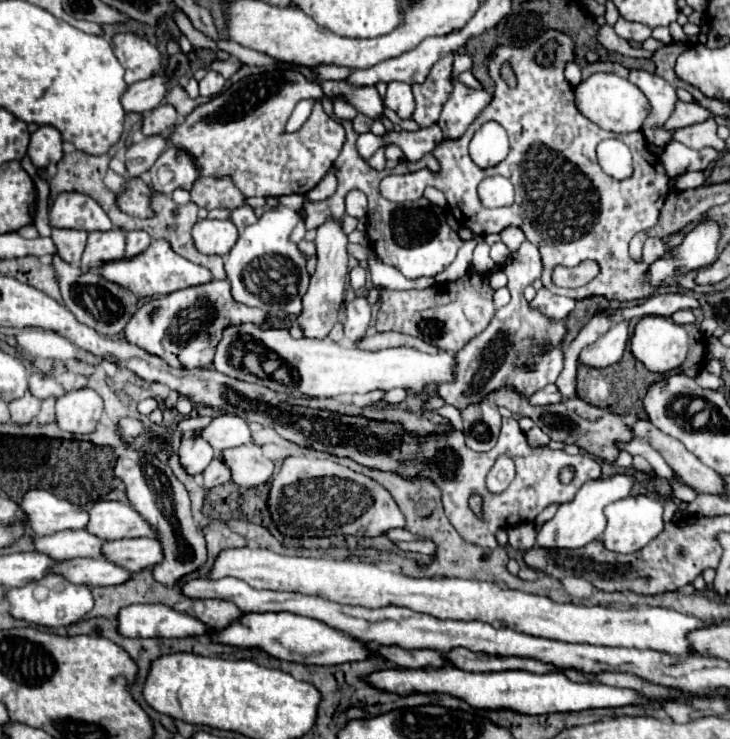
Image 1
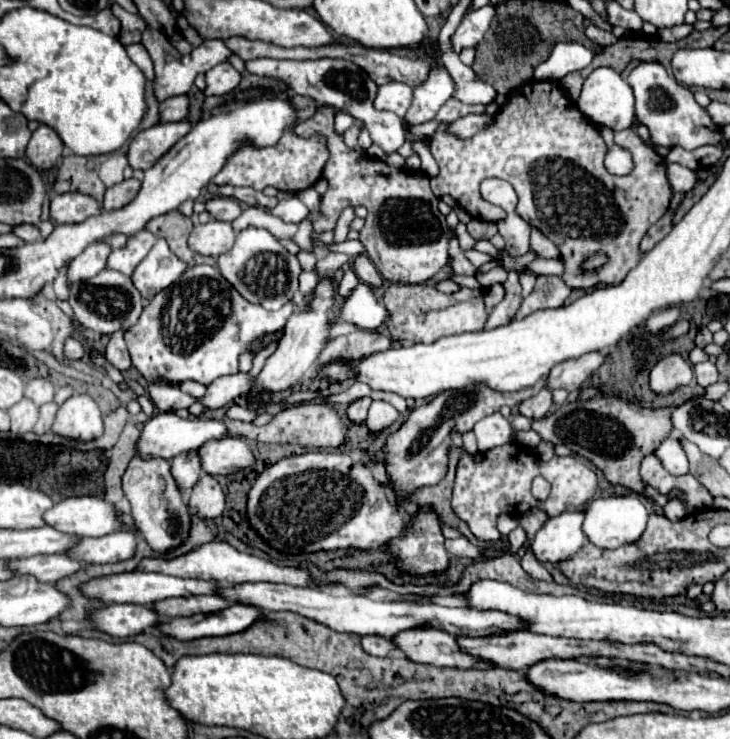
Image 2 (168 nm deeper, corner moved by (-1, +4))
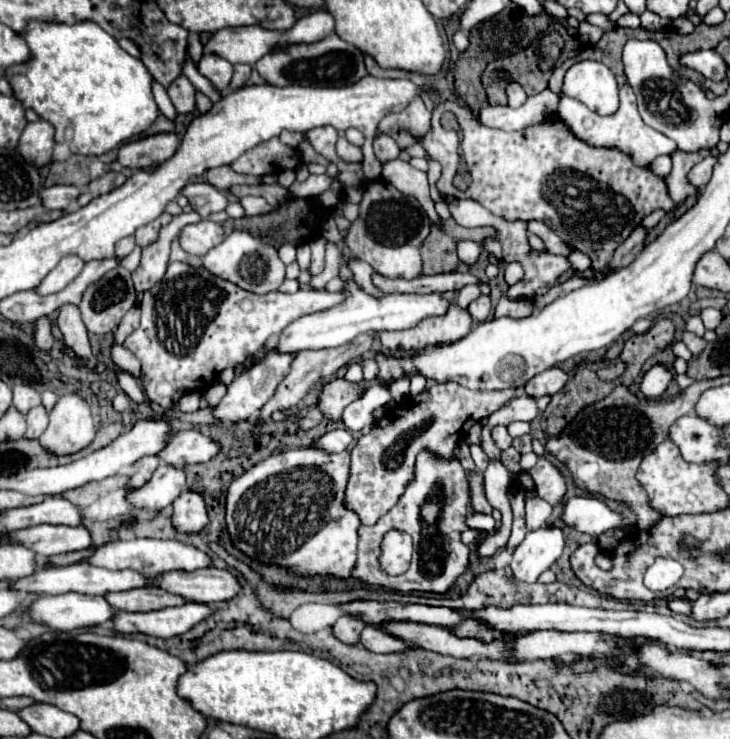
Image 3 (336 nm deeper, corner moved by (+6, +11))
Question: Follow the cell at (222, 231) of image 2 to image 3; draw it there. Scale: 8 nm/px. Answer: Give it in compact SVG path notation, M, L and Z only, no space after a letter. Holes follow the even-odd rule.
M212 220L190 224L180 232L180 246L196 256L204 256L210 248L224 240L224 230Z

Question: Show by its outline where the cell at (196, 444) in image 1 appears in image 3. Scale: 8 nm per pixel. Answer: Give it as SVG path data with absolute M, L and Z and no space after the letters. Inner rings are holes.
M158 466L144 486L136 490L126 486L126 500L136 510L164 510L182 494L184 484L186 474L182 468Z

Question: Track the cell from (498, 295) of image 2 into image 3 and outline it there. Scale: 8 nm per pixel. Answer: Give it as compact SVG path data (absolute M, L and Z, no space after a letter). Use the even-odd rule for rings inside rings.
M488 296L476 298L476 300L468 306L468 312L470 312L472 320L484 322L484 320L488 318L488 314L490 314L490 298L488 298Z

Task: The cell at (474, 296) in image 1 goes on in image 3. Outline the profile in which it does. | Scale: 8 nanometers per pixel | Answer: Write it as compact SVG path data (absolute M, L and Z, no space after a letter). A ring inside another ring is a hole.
M454 292L444 294L452 300L452 308L446 316L422 320L416 328L400 330L400 332L380 332L380 340L388 350L404 350L404 352L420 352L428 346L444 346L456 340L462 340L470 328L472 318L468 310L460 310L454 302Z

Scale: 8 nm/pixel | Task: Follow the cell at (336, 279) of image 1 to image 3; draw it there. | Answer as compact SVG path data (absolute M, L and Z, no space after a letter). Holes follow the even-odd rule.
M270 352L270 354L266 354L266 358L262 362L254 364L250 370L242 372L240 376L236 376L234 382L228 386L226 396L212 410L214 418L220 424L238 424L238 422L250 420L272 398L272 392L276 390L280 380L286 376L286 372L290 368L290 362L292 362L292 356L280 356L278 352Z

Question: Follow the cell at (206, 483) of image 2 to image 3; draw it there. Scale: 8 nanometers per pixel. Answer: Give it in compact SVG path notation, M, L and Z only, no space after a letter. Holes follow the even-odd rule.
M184 490L172 504L172 526L184 534L198 534L208 524L208 514L200 494Z

